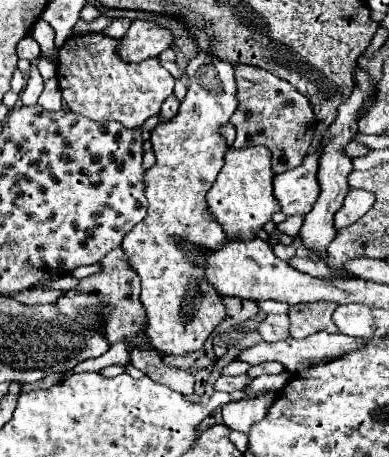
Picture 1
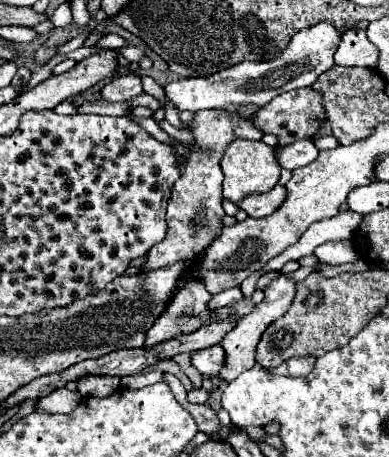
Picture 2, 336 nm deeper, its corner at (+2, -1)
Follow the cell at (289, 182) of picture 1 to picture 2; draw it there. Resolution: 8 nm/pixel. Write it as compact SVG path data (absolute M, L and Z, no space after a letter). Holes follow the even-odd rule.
M275 185L267 193L253 193L249 197L243 197L237 203L237 207L247 211L249 217L265 217L265 215L273 213L281 205L283 199L285 199L285 187Z

